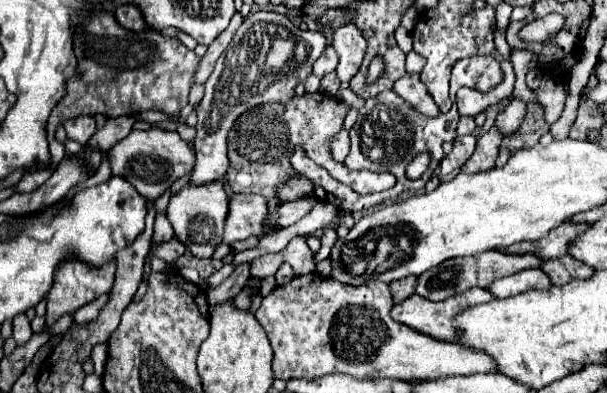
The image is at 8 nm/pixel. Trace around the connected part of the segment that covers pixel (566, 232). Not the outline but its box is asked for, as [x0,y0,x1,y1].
[503,222,587,260]

